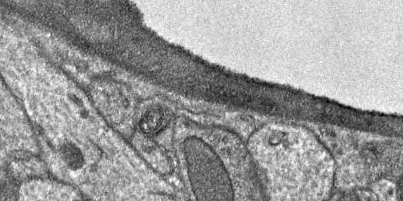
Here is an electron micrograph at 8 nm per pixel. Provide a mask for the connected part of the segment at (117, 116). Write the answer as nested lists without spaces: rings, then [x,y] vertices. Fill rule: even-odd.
[[[109,78],[94,80],[87,89],[95,109],[127,141],[136,129],[138,100],[126,85]]]

